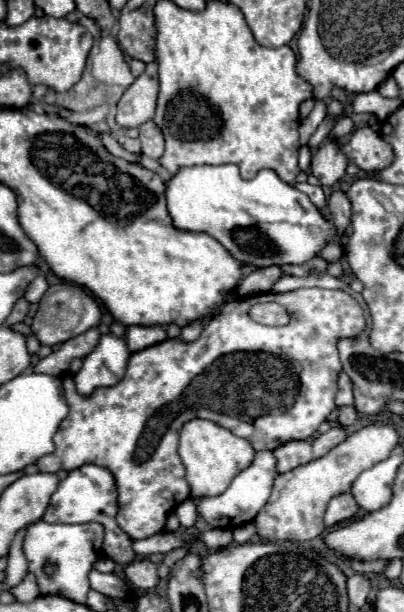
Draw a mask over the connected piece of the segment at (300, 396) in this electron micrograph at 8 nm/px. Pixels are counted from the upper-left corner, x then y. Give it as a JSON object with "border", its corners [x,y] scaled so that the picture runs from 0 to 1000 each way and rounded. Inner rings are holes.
{"border":[[[748,471],[708,480],[658,477],[614,487],[584,487],[554,497],[545,513],[520,520],[505,533],[510,536],[485,559],[460,562],[446,552],[431,552],[322,578],[307,618],[282,631],[238,634],[223,647],[193,644],[173,614],[153,618],[173,673],[134,712],[139,735],[119,745],[104,745],[89,761],[99,771],[168,771],[198,765],[203,758],[267,765],[282,775],[292,804],[287,853],[327,882],[401,869],[416,840],[470,814],[460,765],[441,745],[441,706],[455,690],[485,680],[515,680],[515,686],[564,699],[584,712],[619,719],[629,735],[678,735],[703,722],[767,716],[832,667],[832,621],[847,605],[832,559],[851,546],[886,549],[906,526],[896,503],[866,480],[847,474]],[[639,493],[698,497],[723,516],[723,526],[688,536],[629,526],[614,516],[614,507]]]}

